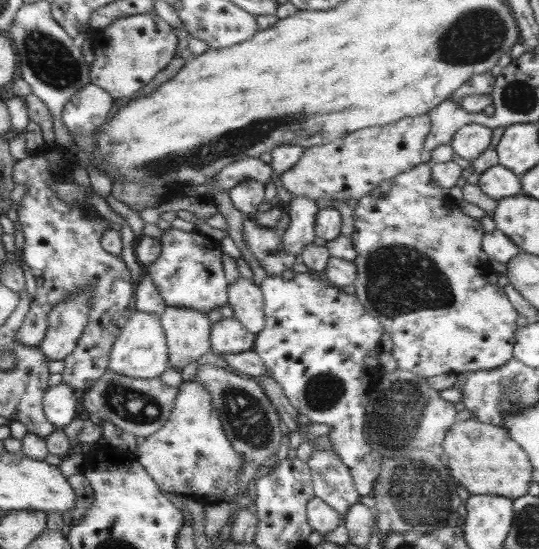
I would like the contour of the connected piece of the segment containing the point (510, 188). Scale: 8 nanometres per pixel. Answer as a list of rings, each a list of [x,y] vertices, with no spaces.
[[[498,164],[494,167],[489,167],[481,174],[478,187],[488,197],[497,201],[505,197],[514,197],[522,194],[520,177]]]

